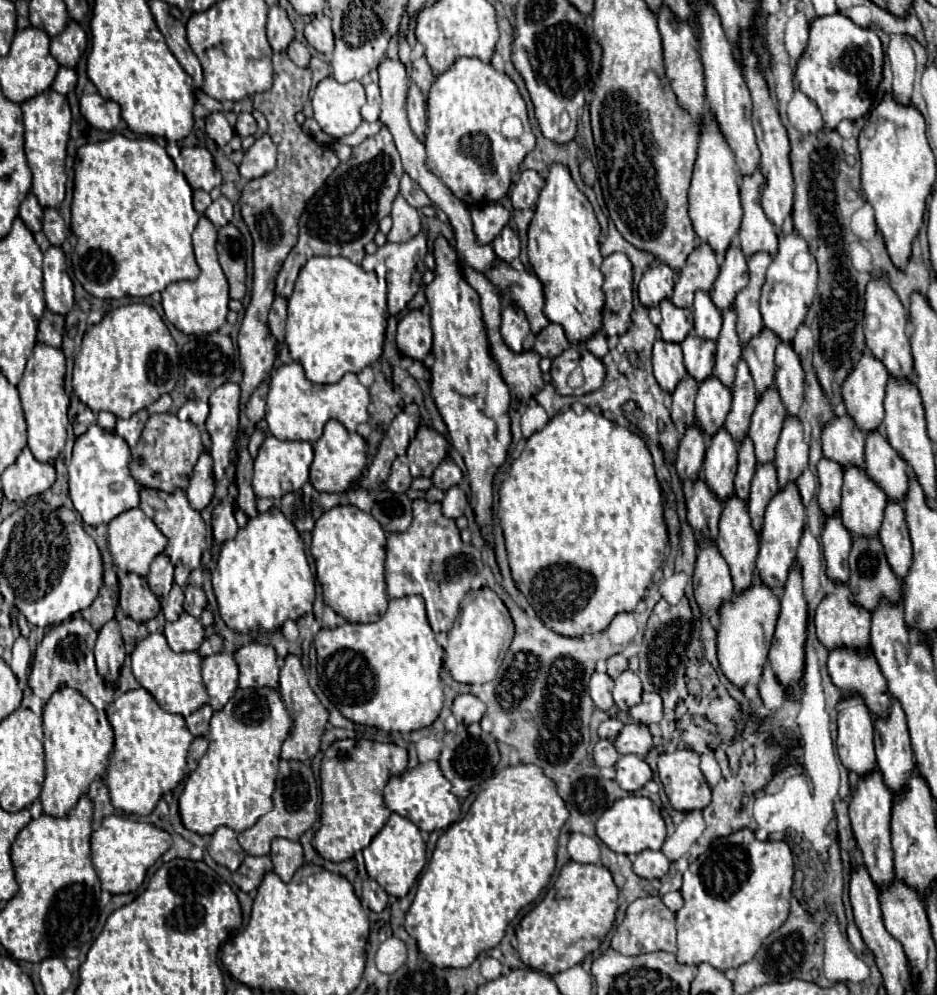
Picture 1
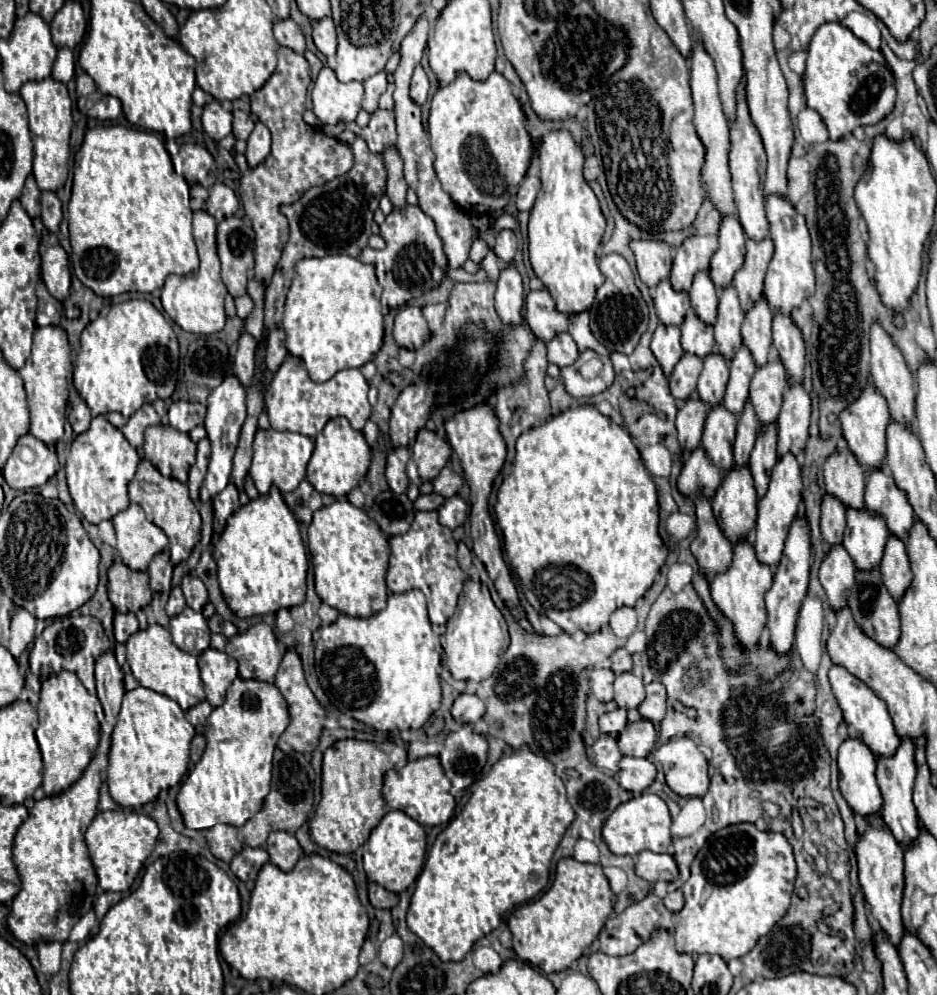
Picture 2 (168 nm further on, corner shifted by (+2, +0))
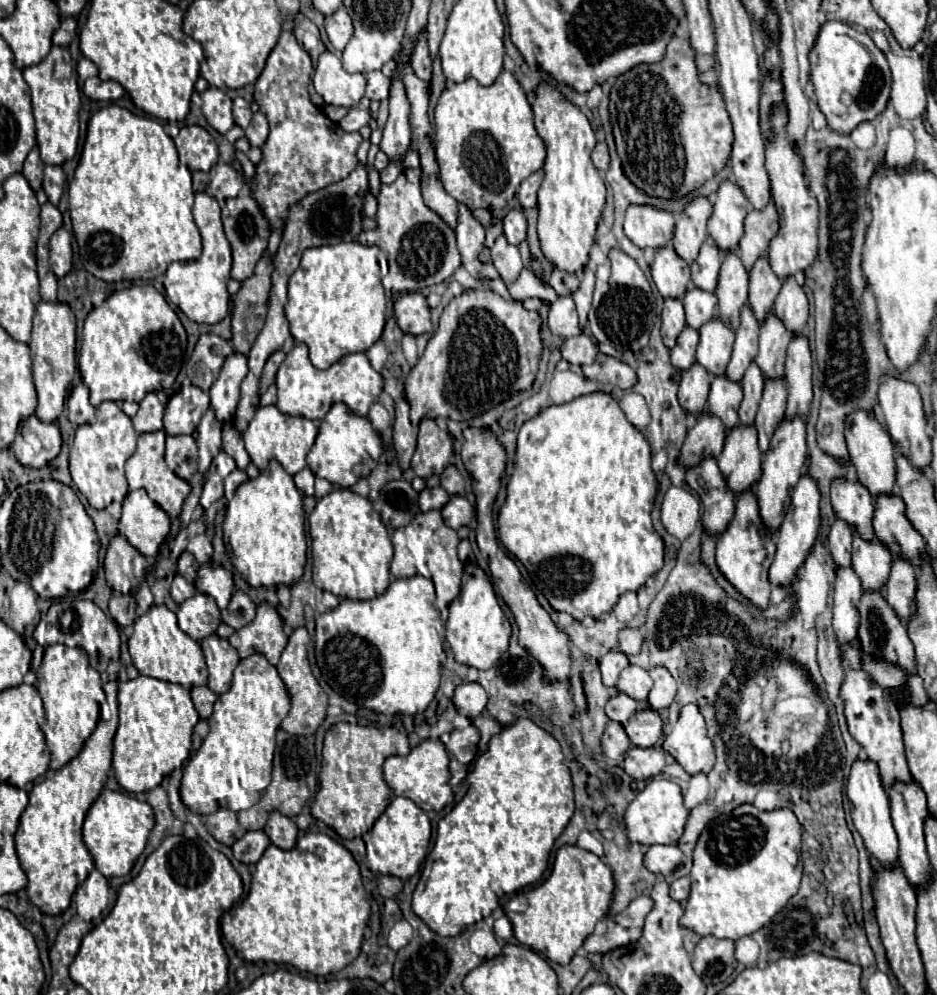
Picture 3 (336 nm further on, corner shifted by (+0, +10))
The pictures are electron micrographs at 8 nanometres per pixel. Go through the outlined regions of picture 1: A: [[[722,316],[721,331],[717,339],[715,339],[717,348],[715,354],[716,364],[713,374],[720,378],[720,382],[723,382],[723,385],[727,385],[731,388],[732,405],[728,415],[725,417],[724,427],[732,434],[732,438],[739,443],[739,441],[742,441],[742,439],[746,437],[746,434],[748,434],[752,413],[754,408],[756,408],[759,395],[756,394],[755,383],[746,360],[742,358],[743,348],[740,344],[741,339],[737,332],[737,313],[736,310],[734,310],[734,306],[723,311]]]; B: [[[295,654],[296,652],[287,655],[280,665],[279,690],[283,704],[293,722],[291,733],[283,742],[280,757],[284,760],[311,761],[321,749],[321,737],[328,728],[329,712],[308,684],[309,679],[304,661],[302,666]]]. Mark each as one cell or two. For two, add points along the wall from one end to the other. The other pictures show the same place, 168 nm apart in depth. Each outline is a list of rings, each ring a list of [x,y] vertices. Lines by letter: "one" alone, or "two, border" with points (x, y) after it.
A: two, border (741, 357), (737, 362), (732, 387)
B: one

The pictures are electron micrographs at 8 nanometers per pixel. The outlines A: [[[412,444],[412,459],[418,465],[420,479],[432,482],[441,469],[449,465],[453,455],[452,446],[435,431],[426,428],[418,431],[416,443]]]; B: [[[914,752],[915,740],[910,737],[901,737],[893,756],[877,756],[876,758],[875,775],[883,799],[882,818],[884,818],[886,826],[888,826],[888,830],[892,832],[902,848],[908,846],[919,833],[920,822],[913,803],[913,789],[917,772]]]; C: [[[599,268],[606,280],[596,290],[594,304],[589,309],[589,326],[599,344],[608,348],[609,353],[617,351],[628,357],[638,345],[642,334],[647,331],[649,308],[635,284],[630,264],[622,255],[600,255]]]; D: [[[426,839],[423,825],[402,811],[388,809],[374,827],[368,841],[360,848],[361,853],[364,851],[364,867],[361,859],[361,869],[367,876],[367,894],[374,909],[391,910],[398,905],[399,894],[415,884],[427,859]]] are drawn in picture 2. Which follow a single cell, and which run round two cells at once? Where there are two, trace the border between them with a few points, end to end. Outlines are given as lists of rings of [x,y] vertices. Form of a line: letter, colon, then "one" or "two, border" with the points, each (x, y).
A: one
B: one
C: one
D: two, border (368, 882), (376, 882), (387, 890), (398, 894)

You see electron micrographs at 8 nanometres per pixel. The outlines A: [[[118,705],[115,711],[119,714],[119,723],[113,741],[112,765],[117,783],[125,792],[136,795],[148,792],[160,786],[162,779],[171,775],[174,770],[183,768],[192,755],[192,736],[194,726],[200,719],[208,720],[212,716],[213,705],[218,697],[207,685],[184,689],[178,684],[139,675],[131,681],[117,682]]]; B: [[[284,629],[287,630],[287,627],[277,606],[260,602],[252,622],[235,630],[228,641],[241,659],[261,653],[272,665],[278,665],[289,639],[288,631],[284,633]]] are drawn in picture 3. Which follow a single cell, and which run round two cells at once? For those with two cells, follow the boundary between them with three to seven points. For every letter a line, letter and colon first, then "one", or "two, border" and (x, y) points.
A: two, border (190, 690), (191, 701), (200, 718)
B: one

